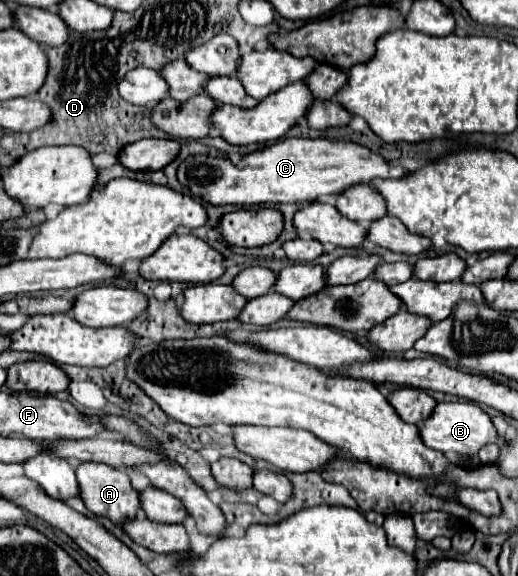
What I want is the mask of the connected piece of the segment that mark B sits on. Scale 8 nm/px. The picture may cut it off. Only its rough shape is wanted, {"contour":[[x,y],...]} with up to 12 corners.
{"contour":[[439,403],[419,431],[425,445],[477,455],[499,441],[475,403]]}

